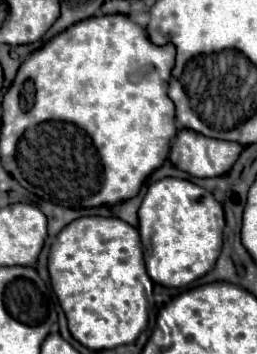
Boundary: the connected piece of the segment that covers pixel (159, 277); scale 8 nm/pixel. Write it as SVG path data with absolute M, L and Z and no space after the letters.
M162 179L148 187L138 211L140 237L150 279L164 287L186 287L206 275L222 249L224 211L210 191L186 179Z

